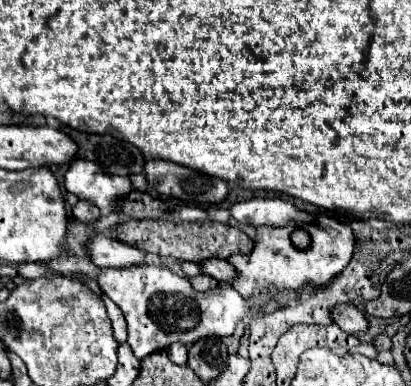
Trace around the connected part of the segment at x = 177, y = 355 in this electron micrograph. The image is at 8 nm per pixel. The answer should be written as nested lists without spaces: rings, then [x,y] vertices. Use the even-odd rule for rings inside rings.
[[[173,344],[173,346],[169,346],[169,348],[167,348],[167,356],[169,356],[169,360],[173,360],[173,362],[179,364],[179,366],[187,364],[187,348],[185,348],[183,344]]]

